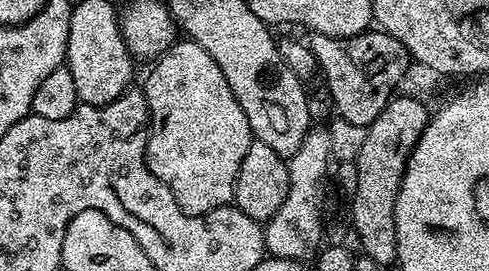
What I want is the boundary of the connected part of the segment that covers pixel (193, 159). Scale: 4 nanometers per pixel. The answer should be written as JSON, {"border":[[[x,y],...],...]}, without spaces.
{"border":[[[192,40],[175,41],[153,63],[144,93],[150,110],[146,166],[170,189],[185,214],[207,214],[233,203],[236,176],[252,141],[248,116],[232,96],[220,64]]]}

